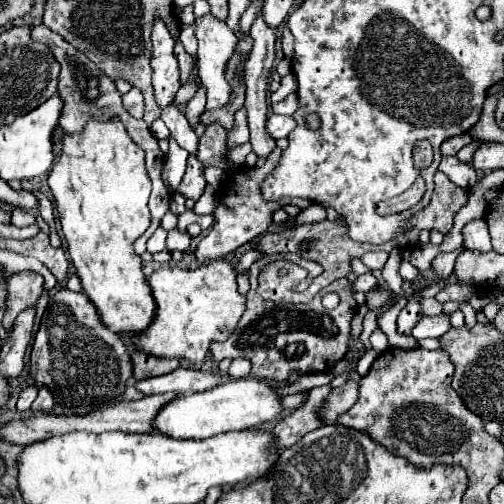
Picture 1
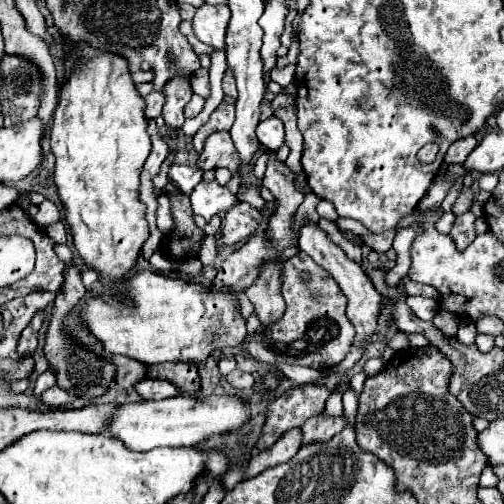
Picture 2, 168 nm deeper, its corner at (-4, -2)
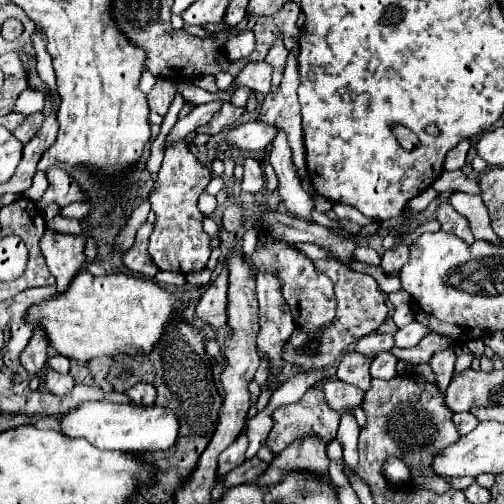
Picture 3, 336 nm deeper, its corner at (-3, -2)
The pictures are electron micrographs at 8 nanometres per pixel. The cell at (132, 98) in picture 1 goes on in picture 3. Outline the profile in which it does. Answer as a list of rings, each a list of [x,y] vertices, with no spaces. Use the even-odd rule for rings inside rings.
[[[161,78],[155,88],[147,94],[147,100],[149,100],[149,108],[161,116],[167,114],[171,102],[175,98],[175,86],[173,86],[173,80],[169,78]]]

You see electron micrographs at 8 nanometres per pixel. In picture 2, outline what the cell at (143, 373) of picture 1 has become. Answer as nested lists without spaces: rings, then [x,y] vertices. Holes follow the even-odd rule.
[[[112,356],[112,362],[116,366],[116,384],[120,388],[130,388],[146,376],[146,366],[142,362],[134,362],[126,356]]]

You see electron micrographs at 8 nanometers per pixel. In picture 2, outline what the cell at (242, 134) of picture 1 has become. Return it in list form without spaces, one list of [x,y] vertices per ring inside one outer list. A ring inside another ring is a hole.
[[[216,132],[206,138],[204,150],[198,158],[200,170],[216,170],[228,168],[232,170],[232,180],[228,182],[228,190],[236,196],[240,188],[240,158],[234,148],[234,142],[228,132]]]

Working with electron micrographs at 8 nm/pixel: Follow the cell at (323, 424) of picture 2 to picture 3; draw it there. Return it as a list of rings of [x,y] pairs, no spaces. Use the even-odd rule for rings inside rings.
[[[307,434],[291,442],[281,454],[273,458],[269,470],[257,480],[257,484],[263,486],[263,484],[279,482],[289,468],[317,470],[317,474],[327,474],[327,466],[329,466],[327,442],[315,434]]]

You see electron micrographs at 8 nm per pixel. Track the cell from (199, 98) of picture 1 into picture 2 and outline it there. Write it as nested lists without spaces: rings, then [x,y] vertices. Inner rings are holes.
[[[206,68],[196,70],[196,74],[192,74],[192,78],[190,78],[190,84],[192,84],[194,94],[200,94],[204,98],[210,96],[210,82],[208,82],[208,70]]]

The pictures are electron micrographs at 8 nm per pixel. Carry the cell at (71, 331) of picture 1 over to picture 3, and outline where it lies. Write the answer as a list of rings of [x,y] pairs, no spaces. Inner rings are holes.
[[[45,230],[41,238],[41,252],[45,256],[47,268],[57,280],[57,292],[63,294],[77,272],[85,266],[85,238],[81,236],[61,236]]]

